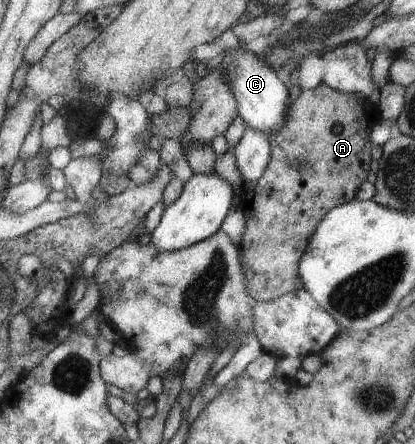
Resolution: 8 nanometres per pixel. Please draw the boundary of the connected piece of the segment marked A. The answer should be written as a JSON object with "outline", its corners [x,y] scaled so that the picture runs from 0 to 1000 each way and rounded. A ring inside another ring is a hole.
{"outline":[[[783,187],[754,196],[749,203],[730,200],[694,243],[687,284],[667,302],[651,306],[651,358],[636,394],[629,396],[624,408],[590,412],[590,421],[581,435],[583,459],[576,468],[590,482],[593,516],[573,552],[573,570],[595,631],[595,658],[600,658],[600,667],[610,669],[617,680],[658,680],[658,676],[667,676],[672,667],[682,667],[692,658],[720,658],[720,653],[735,651],[730,626],[725,626],[725,617],[720,615],[720,586],[735,572],[759,514],[783,491],[783,484],[802,466],[855,448],[865,419],[870,419],[872,410],[884,408],[896,365],[894,338],[901,331],[892,318],[892,297],[916,268],[906,227],[889,225],[870,209],[829,209],[827,205],[807,203]]]}

